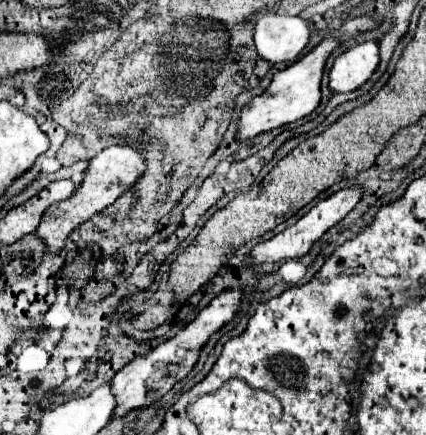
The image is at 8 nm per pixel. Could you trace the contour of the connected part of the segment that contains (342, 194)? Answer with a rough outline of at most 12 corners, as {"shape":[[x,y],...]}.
{"shape":[[358,186],[318,202],[254,246],[246,264],[306,256],[360,200]]}

